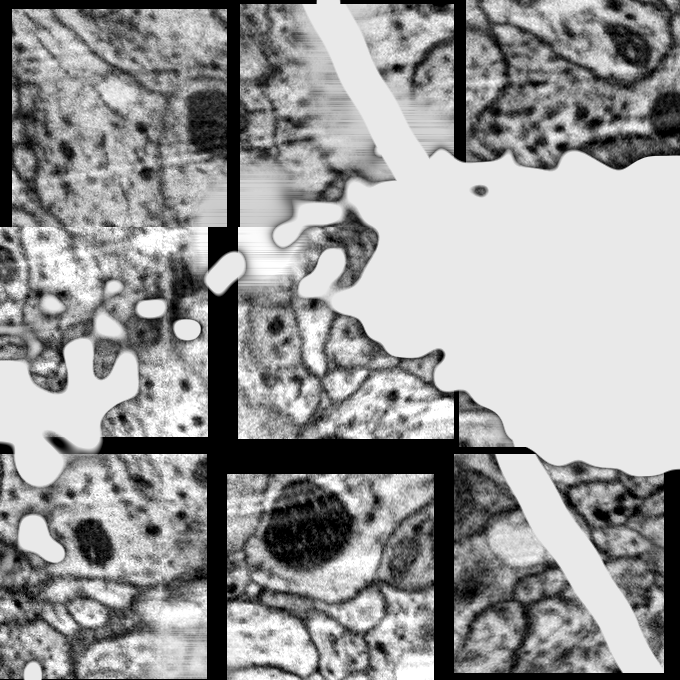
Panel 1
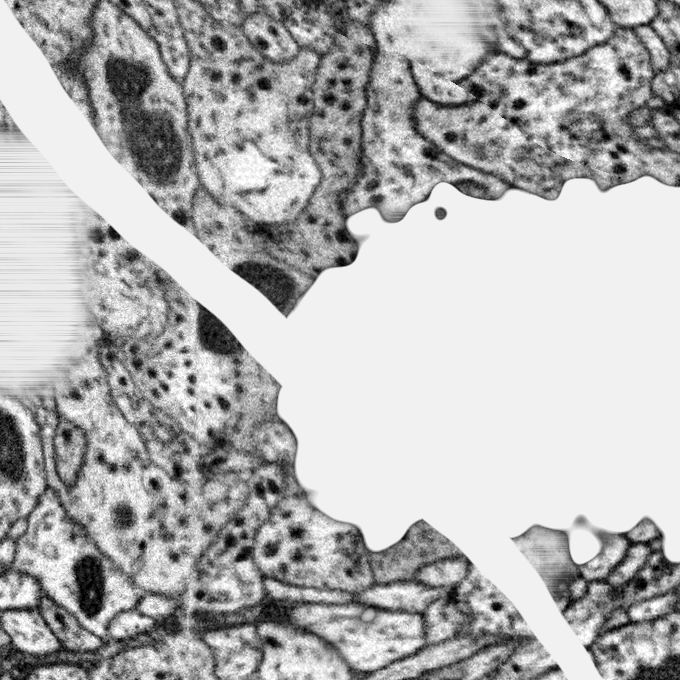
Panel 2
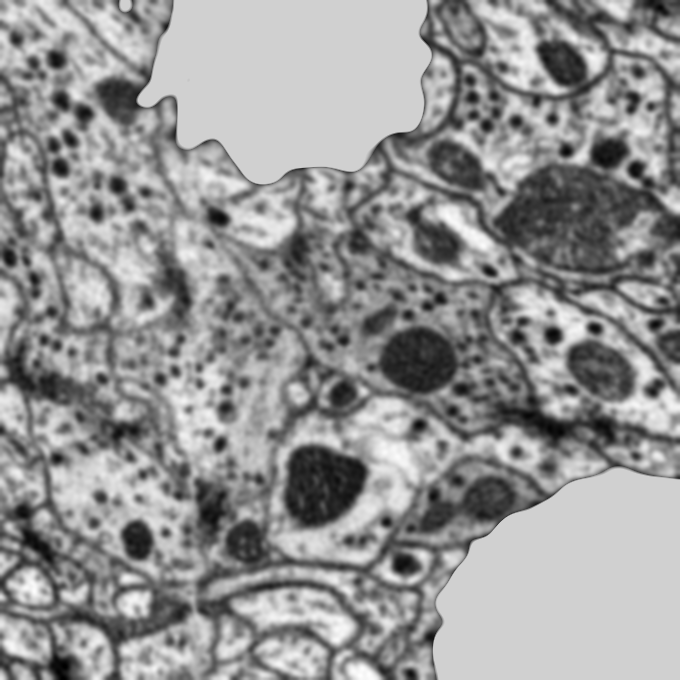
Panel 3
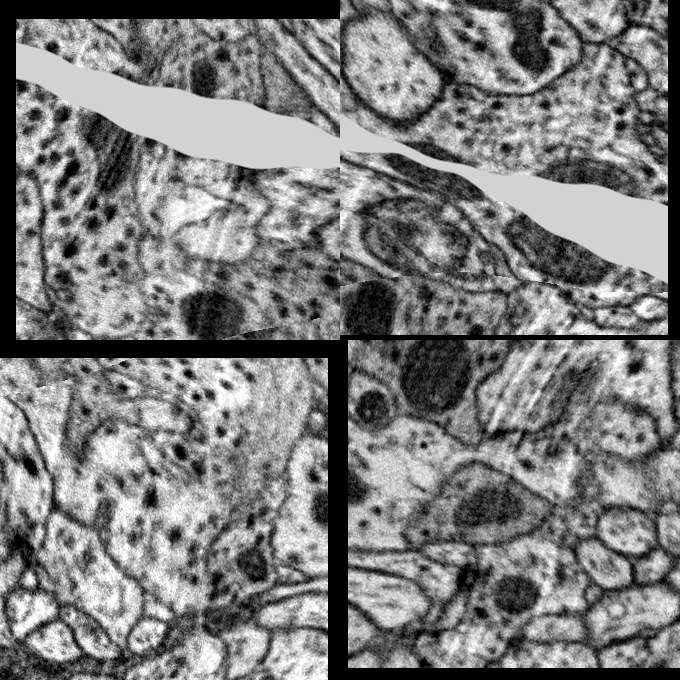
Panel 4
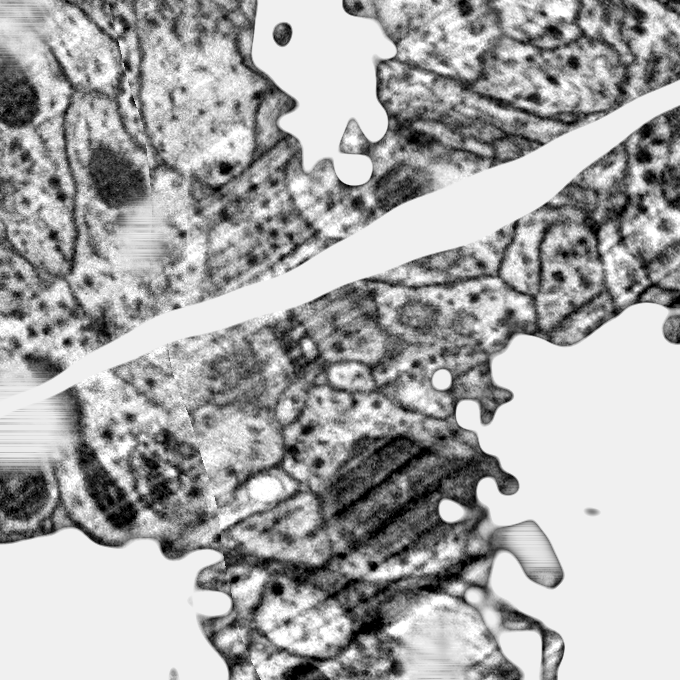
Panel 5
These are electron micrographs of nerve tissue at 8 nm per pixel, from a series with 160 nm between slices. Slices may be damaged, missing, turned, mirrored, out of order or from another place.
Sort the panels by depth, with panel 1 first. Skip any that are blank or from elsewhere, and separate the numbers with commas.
1, 3, 4, 2, 5

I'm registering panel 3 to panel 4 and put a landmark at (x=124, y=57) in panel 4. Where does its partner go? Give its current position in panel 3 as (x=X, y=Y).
(x=102, y=46)

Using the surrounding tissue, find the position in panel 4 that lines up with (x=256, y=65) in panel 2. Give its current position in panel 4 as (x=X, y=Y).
(x=213, y=51)

